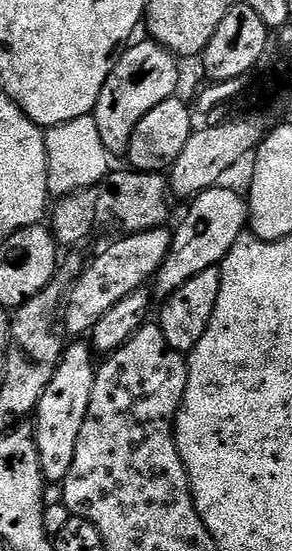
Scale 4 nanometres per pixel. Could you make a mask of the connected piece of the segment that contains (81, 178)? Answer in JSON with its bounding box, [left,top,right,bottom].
[43,116,109,197]

